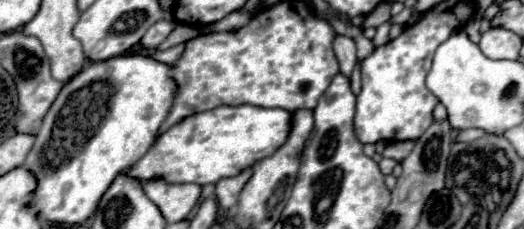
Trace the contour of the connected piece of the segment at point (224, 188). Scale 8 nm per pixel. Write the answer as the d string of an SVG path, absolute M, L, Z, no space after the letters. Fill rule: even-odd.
M252 169L242 171L236 177L228 177L216 183L216 201L222 209L234 209L236 199L240 195L240 187L244 187L244 183L248 183L248 179L252 177Z

